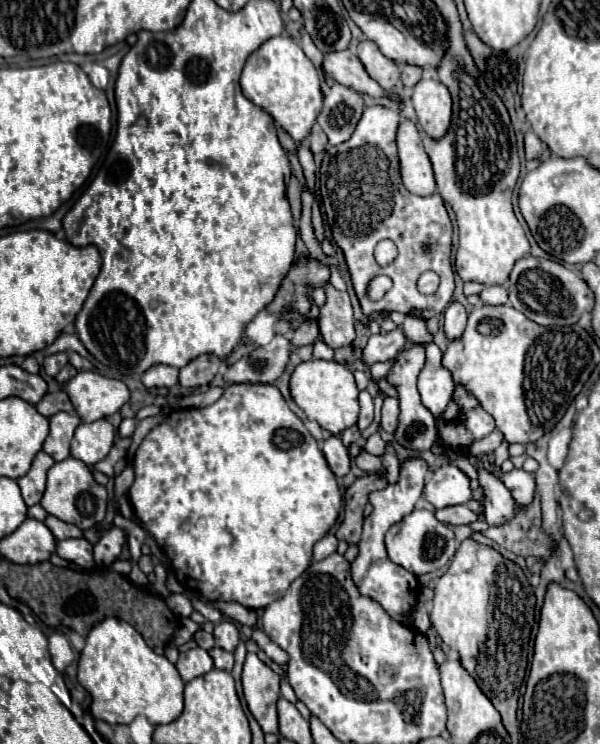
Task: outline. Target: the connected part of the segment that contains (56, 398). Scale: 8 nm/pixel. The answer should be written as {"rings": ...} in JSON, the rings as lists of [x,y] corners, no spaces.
{"rings":[[[57,391],[57,393],[47,393],[47,397],[43,397],[43,401],[39,401],[39,405],[35,405],[37,411],[45,417],[51,417],[59,411],[65,411],[65,413],[75,413],[69,397],[65,391]]]}

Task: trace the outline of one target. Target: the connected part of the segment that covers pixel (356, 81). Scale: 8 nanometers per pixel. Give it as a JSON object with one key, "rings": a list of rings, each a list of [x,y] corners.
{"rings":[[[345,49],[343,53],[331,53],[331,57],[323,59],[323,69],[327,71],[329,77],[333,77],[337,83],[359,91],[359,93],[367,93],[371,97],[387,97],[399,103],[399,109],[405,107],[403,99],[391,91],[381,89],[381,85],[377,81],[373,81],[363,63],[359,61],[359,57],[355,53],[351,53],[349,49]]]}

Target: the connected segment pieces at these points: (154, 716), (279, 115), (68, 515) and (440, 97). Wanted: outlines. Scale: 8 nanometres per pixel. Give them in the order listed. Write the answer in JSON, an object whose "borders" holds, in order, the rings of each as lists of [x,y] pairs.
{"borders":[[[[109,617],[95,625],[87,635],[87,645],[81,651],[79,657],[79,671],[77,671],[79,683],[91,693],[91,713],[95,719],[107,721],[107,723],[125,723],[129,725],[137,715],[143,715],[151,725],[171,723],[175,721],[183,711],[183,687],[177,669],[173,663],[167,661],[167,657],[153,653],[143,637],[125,621],[119,621],[117,617]]],[[[287,35],[271,37],[249,55],[243,67],[241,87],[243,93],[255,105],[269,111],[271,117],[277,121],[277,125],[281,125],[299,143],[307,139],[317,121],[317,115],[321,113],[323,105],[321,77],[311,59],[299,47],[299,43]]],[[[67,457],[59,463],[55,463],[49,471],[47,471],[47,489],[43,493],[41,499],[41,507],[49,513],[55,515],[57,519],[65,521],[65,523],[73,523],[79,525],[79,529],[91,529],[97,527],[103,517],[105,517],[105,509],[107,509],[107,491],[103,485],[95,483],[89,467],[75,459],[75,457]]],[[[421,79],[413,87],[413,107],[417,123],[429,137],[443,137],[451,123],[451,95],[449,89],[437,79]]]]}

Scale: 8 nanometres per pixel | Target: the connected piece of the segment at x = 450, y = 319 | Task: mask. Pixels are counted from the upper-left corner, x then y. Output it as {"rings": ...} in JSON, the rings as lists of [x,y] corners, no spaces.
{"rings":[[[453,301],[453,303],[449,303],[443,317],[445,317],[445,335],[447,335],[447,339],[461,337],[463,329],[465,329],[465,323],[467,323],[465,307],[461,303]]]}

